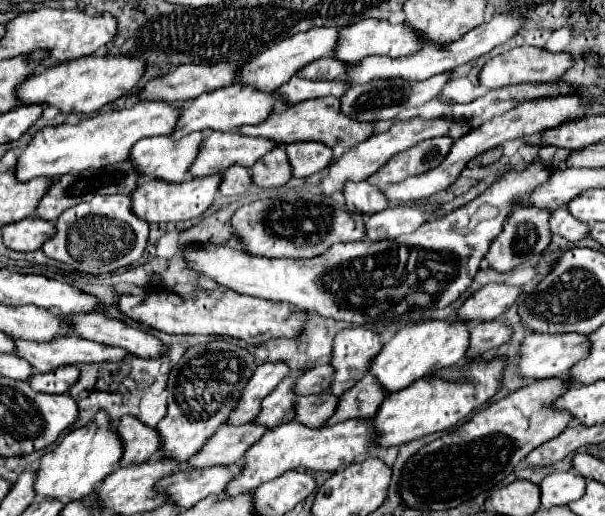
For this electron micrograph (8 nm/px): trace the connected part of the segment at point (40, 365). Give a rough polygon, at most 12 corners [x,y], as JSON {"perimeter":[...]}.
{"perimeter":[[79,335],[17,341],[17,355],[37,373],[65,365],[123,361],[121,347]]}

